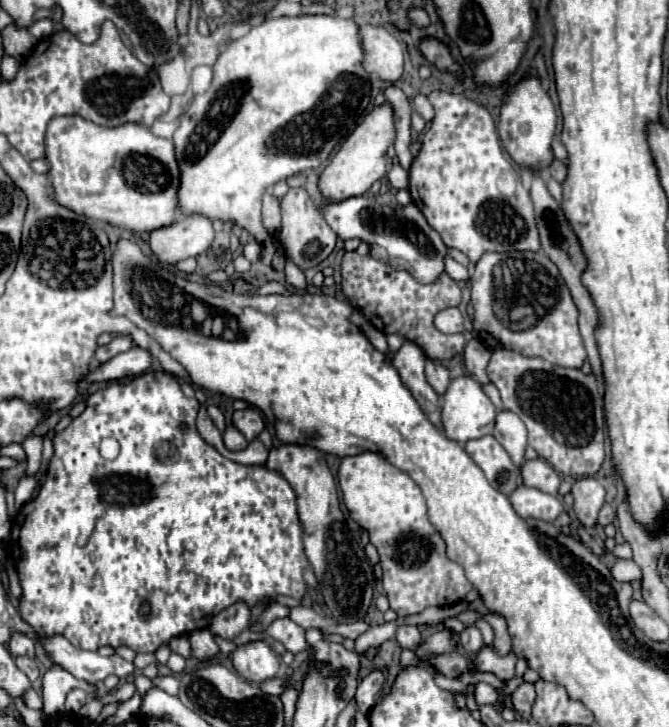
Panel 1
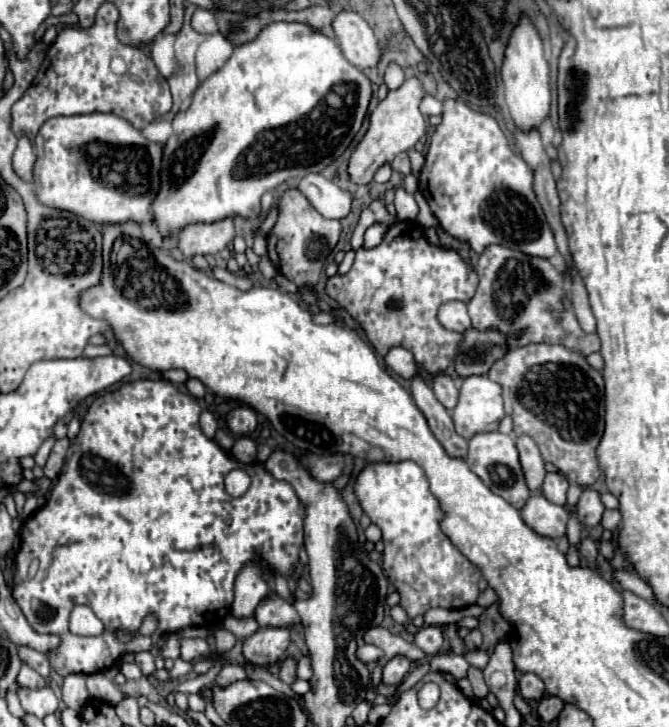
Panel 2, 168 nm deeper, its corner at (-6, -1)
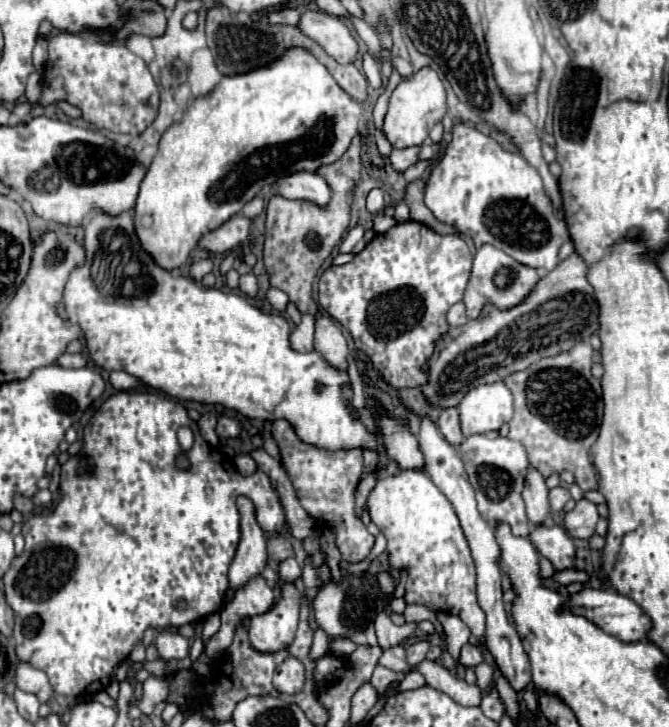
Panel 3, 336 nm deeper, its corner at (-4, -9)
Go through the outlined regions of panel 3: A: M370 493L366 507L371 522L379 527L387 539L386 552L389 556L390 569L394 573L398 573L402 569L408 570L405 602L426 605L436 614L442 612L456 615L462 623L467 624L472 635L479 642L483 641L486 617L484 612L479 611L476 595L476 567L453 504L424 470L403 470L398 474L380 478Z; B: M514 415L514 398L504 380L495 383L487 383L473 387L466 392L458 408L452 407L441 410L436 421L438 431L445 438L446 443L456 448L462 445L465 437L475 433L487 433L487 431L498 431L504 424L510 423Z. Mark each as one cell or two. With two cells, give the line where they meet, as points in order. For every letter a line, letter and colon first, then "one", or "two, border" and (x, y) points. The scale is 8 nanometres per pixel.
A: one
B: two, border (458, 408), (459, 428), (464, 437)

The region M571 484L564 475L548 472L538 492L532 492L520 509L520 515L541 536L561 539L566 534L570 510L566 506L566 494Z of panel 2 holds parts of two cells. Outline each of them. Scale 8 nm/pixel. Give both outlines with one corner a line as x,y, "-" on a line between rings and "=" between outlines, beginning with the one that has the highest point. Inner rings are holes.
548,472
544,476
539,492
551,503
566,506
566,494
571,484
564,475
558,472
=
532,492
527,502
520,509
520,515
541,536
561,539
566,534
565,529
569,520
568,506
558,505
547,501
541,492

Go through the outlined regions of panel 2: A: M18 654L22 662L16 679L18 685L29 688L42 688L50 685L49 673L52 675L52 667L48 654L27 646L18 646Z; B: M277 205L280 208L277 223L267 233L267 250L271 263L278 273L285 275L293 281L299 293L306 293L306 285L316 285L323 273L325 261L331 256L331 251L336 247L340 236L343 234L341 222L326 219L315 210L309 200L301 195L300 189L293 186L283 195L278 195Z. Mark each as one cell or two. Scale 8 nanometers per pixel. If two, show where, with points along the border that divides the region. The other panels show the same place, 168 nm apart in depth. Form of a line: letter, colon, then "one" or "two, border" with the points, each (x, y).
A: two, border (22, 663), (25, 662), (48, 679)
B: one

